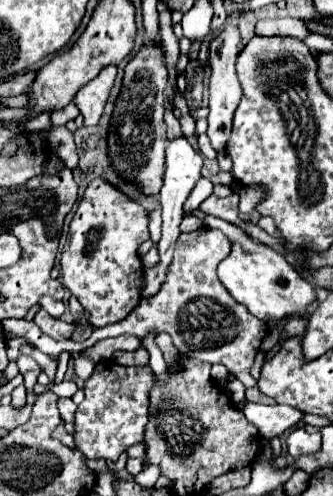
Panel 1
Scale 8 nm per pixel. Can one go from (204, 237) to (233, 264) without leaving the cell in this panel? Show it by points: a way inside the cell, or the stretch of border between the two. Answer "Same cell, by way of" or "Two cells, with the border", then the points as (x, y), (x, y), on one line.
Two cells, with the border (201, 224), (219, 229), (224, 232), (226, 237), (231, 239), (231, 253), (217, 268), (218, 277), (228, 291)

